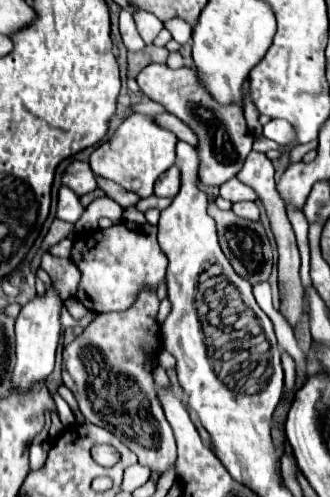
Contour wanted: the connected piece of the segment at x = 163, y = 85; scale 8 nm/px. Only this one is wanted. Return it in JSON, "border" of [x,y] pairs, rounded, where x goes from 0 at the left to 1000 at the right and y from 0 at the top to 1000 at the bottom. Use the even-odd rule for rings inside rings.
{"border":[[[467,131],[467,143],[424,143],[412,155],[412,167],[424,183],[455,195],[461,203],[485,207],[509,227],[533,231],[545,243],[558,243],[600,276],[600,352],[612,372],[673,372],[679,364],[703,360],[727,332],[739,328],[739,316],[764,304],[770,276],[758,260],[745,256],[739,227],[727,211],[667,211],[618,175],[618,167],[600,155],[600,187],[594,187],[594,147],[491,147],[485,131]]]}

